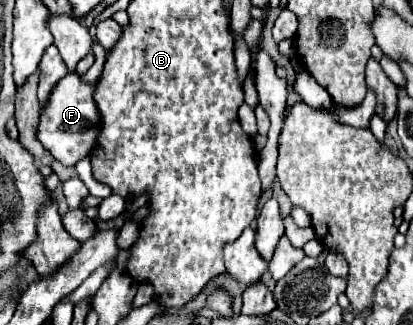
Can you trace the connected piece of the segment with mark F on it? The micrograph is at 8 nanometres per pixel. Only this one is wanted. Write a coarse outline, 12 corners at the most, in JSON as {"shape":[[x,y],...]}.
{"shape":[[57,82],[37,138],[63,166],[89,156],[99,134],[95,86]]}

